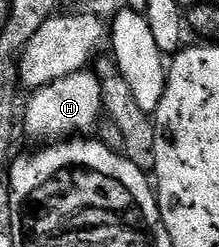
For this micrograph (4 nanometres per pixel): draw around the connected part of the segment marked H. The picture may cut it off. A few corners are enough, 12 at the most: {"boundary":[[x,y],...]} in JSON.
{"boundary":[[78,70],[30,95],[31,138],[83,136],[104,113],[97,76]]}

